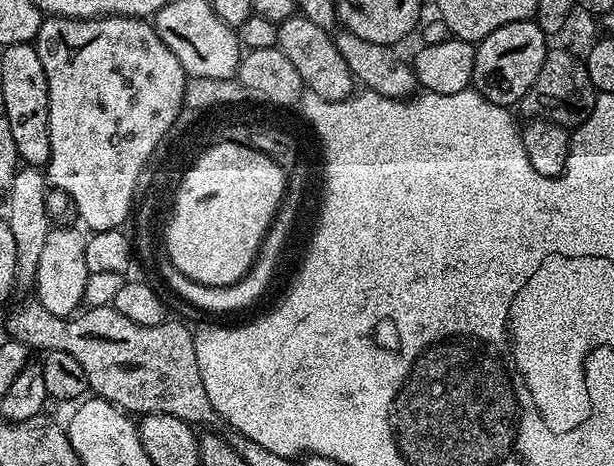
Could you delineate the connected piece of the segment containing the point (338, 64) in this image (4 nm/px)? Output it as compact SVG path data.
M294 16L277 27L277 46L295 64L304 89L310 94L323 96L325 100L343 100L355 90L355 79L348 70L334 42L334 35L328 30L311 24L311 20Z

